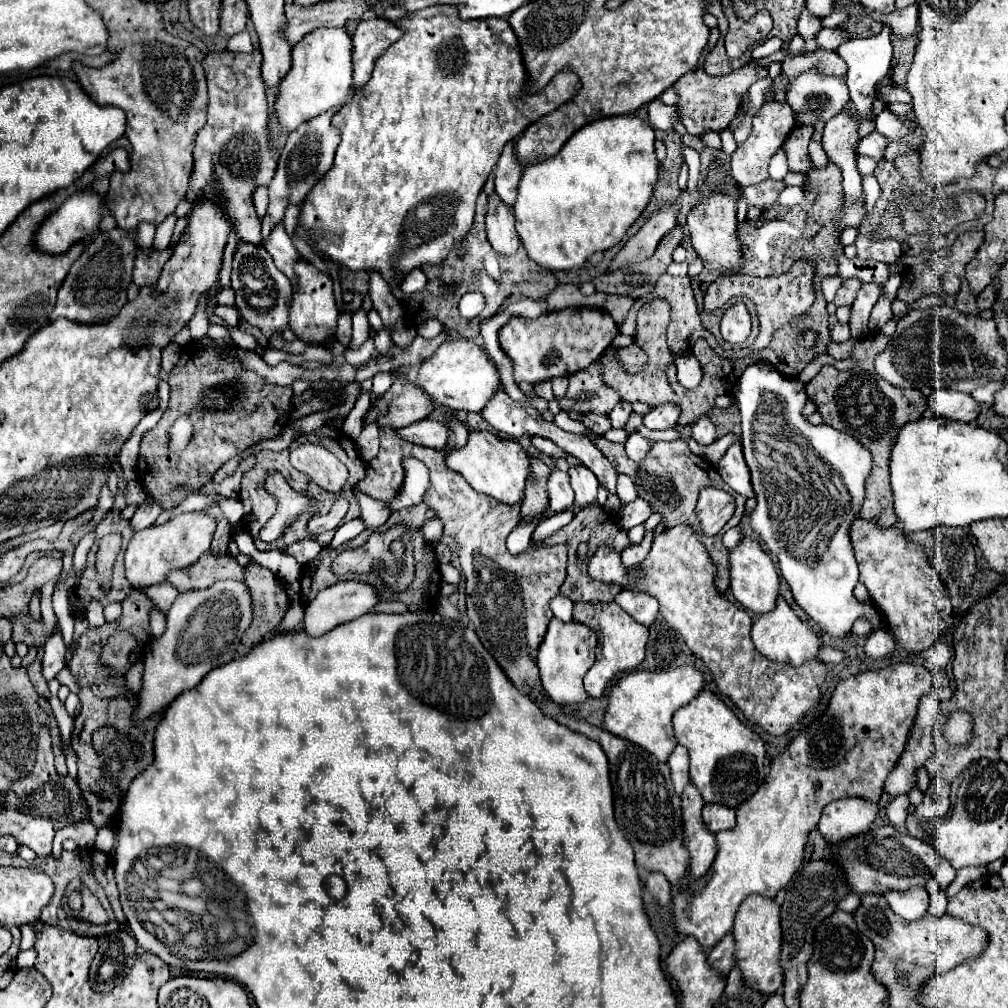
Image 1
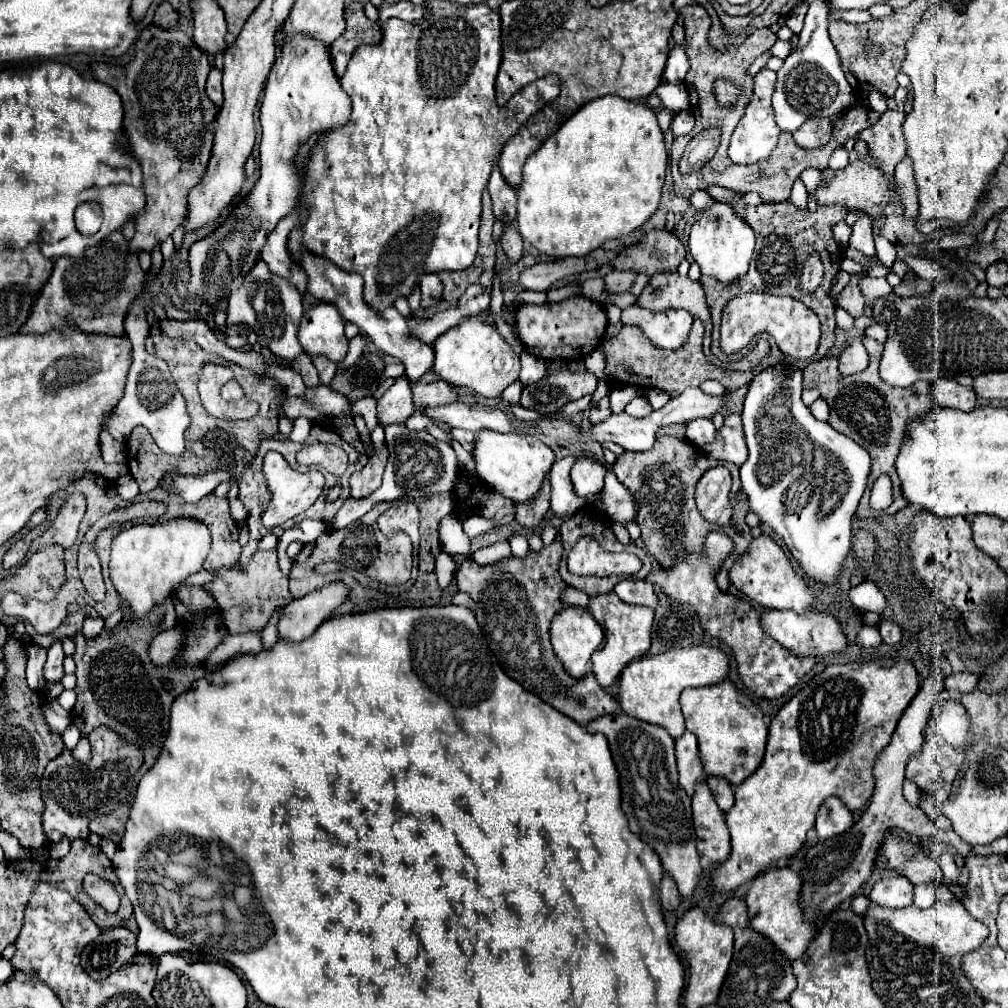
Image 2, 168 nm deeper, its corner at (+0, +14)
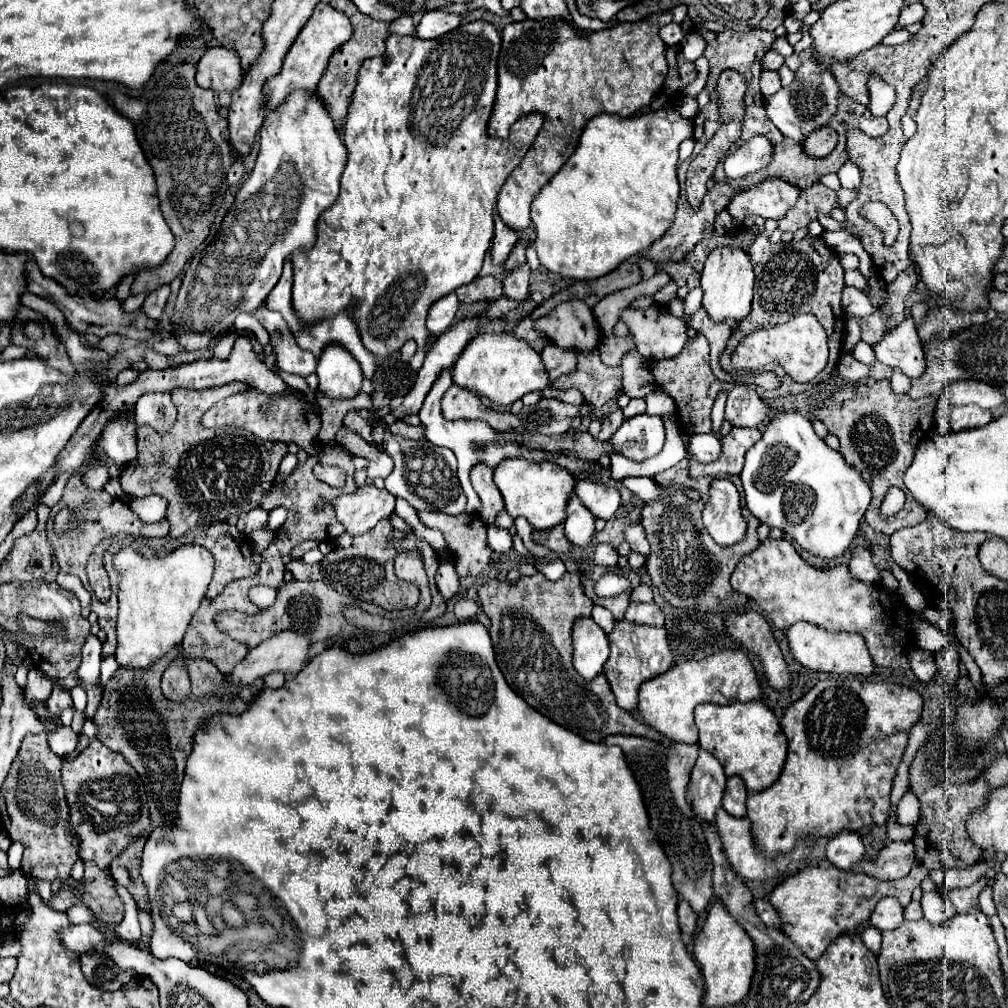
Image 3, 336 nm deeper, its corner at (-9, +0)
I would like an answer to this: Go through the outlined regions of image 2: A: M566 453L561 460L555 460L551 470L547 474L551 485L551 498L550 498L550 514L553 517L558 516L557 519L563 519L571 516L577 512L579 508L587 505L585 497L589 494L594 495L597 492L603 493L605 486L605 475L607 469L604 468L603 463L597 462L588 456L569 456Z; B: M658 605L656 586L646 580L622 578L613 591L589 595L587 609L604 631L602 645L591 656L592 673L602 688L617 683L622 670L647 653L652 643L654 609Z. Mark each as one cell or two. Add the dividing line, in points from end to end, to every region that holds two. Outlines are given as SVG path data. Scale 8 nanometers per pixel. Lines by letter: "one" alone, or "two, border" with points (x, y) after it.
A: two, border (578, 457), (571, 466), (569, 476), (573, 490), (578, 495), (584, 497)
B: two, border (612, 591), (627, 603), (644, 605), (653, 609)

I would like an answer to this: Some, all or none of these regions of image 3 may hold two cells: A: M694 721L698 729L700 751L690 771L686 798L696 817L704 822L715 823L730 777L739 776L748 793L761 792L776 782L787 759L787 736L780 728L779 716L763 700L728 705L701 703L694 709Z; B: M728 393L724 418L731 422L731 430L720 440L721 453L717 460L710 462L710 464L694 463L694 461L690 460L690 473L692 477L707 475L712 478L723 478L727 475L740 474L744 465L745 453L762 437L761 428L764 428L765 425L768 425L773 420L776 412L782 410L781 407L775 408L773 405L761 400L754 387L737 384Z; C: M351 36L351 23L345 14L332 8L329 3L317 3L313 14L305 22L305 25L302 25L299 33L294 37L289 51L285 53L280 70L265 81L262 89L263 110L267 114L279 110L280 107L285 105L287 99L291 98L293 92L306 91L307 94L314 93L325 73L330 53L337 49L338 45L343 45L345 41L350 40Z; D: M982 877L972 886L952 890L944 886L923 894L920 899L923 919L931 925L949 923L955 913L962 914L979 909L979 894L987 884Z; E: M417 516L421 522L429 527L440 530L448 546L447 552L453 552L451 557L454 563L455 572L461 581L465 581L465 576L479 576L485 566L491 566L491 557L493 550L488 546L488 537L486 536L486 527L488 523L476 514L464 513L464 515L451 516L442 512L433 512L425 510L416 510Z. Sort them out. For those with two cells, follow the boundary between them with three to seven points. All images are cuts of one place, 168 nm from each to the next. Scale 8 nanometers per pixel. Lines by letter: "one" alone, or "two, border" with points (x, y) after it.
A: two, border (700, 748), (702, 747), (708, 751), (720, 763), (727, 779)
B: two, border (732, 427), (747, 426), (760, 429)
C: one
D: two, border (941, 888), (941, 893), (952, 904), (956, 912)
E: one

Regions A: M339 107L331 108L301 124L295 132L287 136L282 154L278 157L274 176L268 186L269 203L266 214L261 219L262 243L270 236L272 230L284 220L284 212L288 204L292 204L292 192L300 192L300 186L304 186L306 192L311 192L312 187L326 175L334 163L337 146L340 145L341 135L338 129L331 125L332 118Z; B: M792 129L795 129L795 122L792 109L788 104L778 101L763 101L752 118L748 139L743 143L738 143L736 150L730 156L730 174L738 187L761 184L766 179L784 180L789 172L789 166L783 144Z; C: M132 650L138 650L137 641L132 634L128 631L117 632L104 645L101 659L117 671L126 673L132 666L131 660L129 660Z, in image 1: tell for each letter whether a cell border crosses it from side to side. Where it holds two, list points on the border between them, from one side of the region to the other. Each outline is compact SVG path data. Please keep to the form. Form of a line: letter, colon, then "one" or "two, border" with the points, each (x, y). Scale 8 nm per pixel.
A: one
B: two, border (782, 144), (769, 160), (767, 167), (767, 176), (769, 178)
C: one

